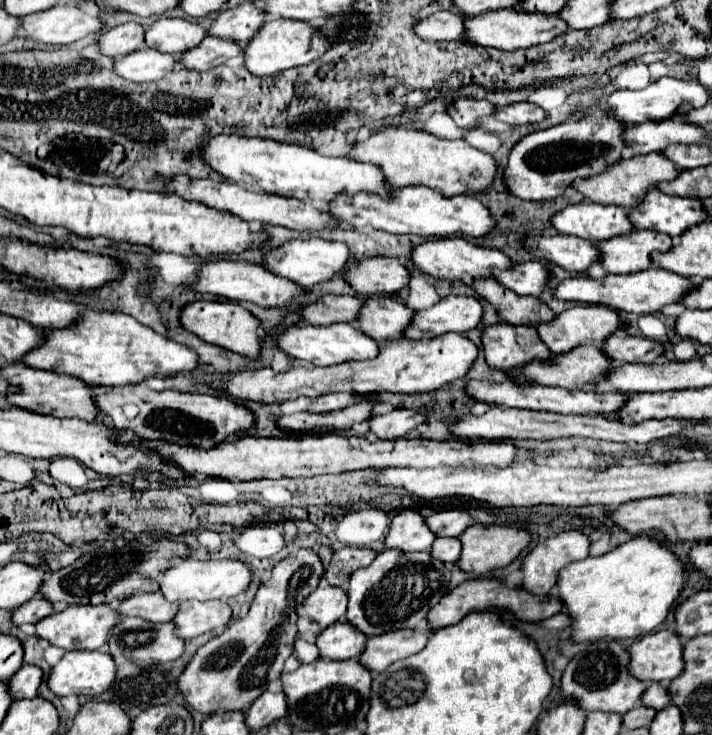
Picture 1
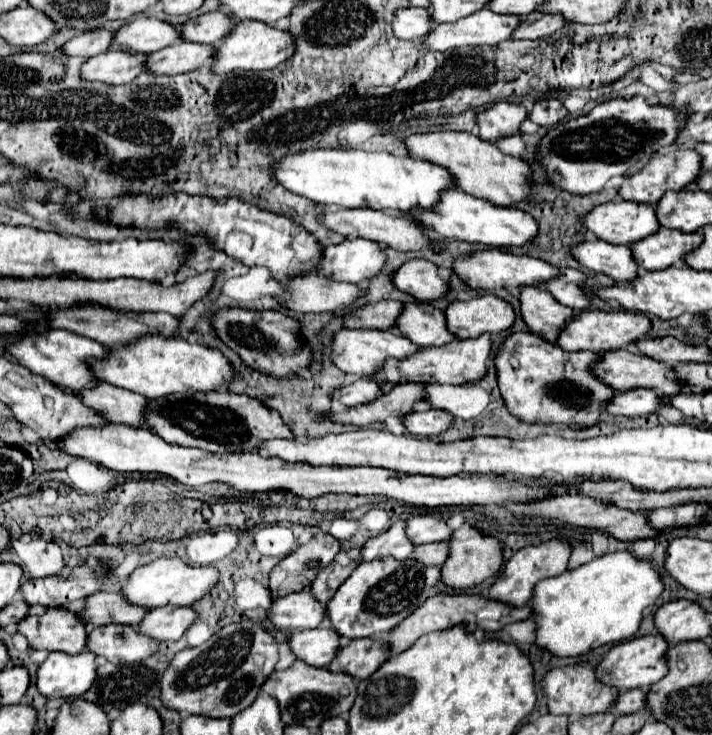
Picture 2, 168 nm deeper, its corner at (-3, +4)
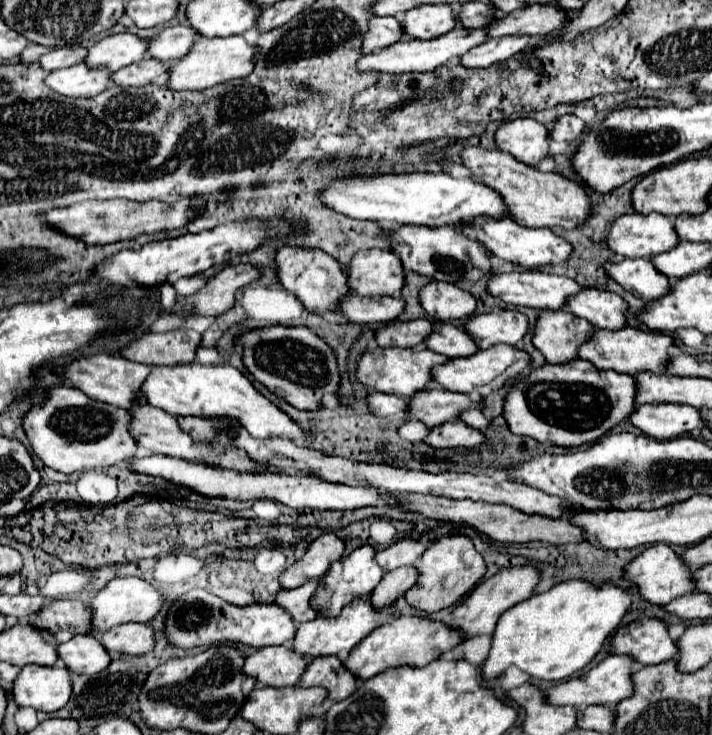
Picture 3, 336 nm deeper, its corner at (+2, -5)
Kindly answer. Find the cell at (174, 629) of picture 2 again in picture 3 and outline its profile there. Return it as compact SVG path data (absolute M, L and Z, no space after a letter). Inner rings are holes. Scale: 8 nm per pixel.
M126 622L122 626L114 626L114 630L106 630L102 634L102 646L110 652L118 654L146 654L154 650L154 628L150 624Z

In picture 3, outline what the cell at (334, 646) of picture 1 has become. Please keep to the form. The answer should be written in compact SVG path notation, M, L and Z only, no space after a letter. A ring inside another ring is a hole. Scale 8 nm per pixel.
M268 646L244 662L244 672L266 686L294 686L306 672L306 658L294 654L290 646Z

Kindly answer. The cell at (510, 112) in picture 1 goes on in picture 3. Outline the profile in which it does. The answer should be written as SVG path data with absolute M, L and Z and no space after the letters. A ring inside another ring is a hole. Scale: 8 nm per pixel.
M566 114L566 116L560 116L558 120L554 120L554 124L550 128L550 140L576 142L582 136L582 130L584 130L584 122L580 118L576 118L574 114Z

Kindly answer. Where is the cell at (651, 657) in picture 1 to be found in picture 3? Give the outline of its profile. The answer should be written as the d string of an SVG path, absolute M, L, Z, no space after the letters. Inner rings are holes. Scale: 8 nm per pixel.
M608 656L604 658L598 666L594 666L592 670L588 670L582 676L576 676L556 688L550 688L546 692L546 700L554 706L578 706L578 708L586 708L590 704L600 704L600 706L616 706L622 698L628 698L630 692L634 692L634 682L632 682L632 666L634 666L634 658L630 656Z

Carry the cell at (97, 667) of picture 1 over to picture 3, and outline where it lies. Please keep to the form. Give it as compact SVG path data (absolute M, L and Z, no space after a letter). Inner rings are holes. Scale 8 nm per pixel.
M24 666L12 688L18 706L32 706L42 712L56 712L70 700L72 680L66 666Z

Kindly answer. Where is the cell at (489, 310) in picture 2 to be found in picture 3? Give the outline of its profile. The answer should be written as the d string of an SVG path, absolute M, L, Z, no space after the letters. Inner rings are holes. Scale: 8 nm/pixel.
M494 310L488 314L470 316L464 330L474 338L478 348L488 348L494 344L516 346L528 332L528 318L514 310Z

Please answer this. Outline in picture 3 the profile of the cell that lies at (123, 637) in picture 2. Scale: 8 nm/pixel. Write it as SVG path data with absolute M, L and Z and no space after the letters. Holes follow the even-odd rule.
M72 636L58 646L58 656L76 674L98 674L110 666L110 652L94 636Z

